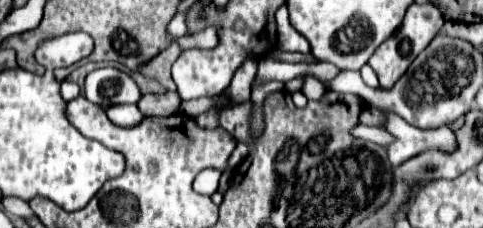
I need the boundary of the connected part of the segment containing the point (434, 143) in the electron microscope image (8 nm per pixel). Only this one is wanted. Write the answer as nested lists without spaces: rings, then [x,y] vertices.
[[[386,113],[384,129],[388,129],[396,137],[396,141],[386,147],[392,167],[398,167],[404,161],[408,161],[414,155],[420,155],[424,151],[438,149],[438,151],[452,153],[458,147],[456,137],[448,127],[418,129],[418,127],[402,121],[402,117],[398,117],[396,113]]]

